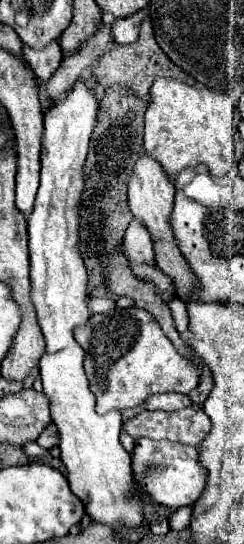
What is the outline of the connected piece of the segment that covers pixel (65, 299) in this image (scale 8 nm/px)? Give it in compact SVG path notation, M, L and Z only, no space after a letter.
M74 83L64 101L56 101L56 105L44 115L44 137L42 137L42 171L40 171L40 187L38 197L34 201L34 211L28 217L28 237L30 237L30 301L38 313L38 325L42 329L46 341L46 355L40 361L40 377L44 383L44 395L50 401L52 421L60 431L60 459L68 469L70 491L84 503L86 513L92 521L100 521L102 525L140 525L144 521L142 501L136 497L136 487L130 469L130 455L118 441L122 431L122 415L120 411L98 415L94 411L94 395L88 389L88 379L84 373L84 349L74 339L74 329L88 323L92 317L88 309L88 275L84 269L84 261L80 261L78 245L78 229L80 215L76 213L80 205L80 197L84 193L84 163L88 155L88 143L92 129L96 125L98 113L96 95L84 85Z

